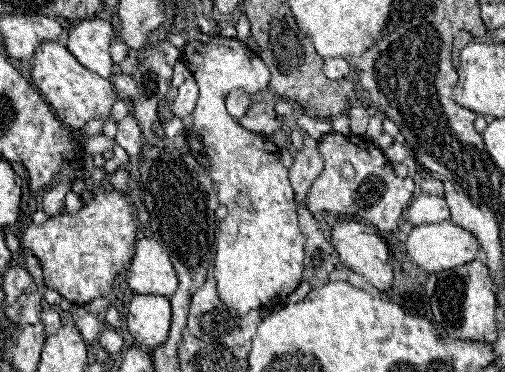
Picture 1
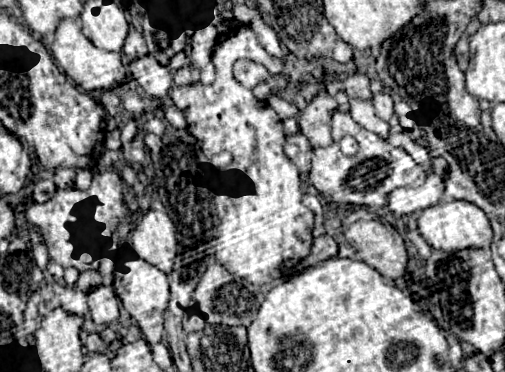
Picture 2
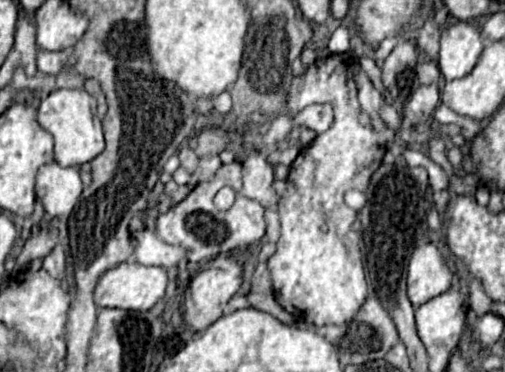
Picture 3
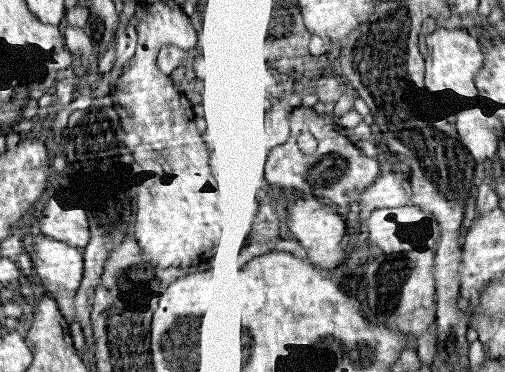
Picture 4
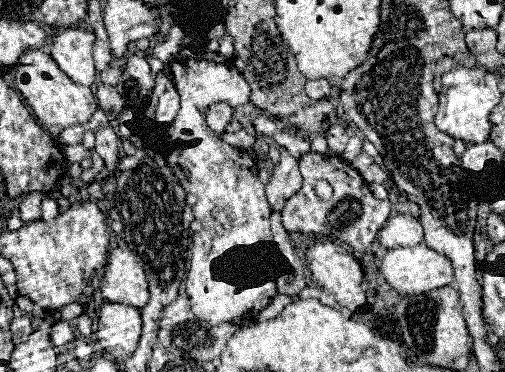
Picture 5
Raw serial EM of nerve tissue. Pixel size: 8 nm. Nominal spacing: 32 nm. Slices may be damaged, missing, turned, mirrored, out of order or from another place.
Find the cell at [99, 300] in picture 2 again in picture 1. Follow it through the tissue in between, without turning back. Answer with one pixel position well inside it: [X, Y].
[90, 326]

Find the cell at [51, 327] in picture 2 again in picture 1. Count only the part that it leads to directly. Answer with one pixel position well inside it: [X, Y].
[62, 370]

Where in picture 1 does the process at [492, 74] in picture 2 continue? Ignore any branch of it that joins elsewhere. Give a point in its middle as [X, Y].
[487, 77]

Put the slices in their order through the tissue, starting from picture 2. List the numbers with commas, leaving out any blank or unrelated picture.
2, 3, 4, 5, 1

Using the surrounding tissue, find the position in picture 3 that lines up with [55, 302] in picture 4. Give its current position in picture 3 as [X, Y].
[449, 357]

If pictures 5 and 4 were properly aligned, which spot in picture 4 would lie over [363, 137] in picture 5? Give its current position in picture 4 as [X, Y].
[355, 95]

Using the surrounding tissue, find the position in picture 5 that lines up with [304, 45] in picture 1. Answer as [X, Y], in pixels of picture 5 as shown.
[286, 62]

